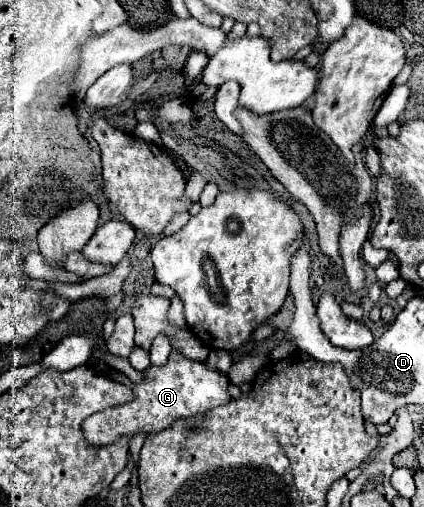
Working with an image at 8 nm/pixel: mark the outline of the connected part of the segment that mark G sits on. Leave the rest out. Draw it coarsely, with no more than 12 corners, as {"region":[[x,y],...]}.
{"region":[[172,349],[132,401],[82,423],[92,447],[202,419],[230,379]]}

